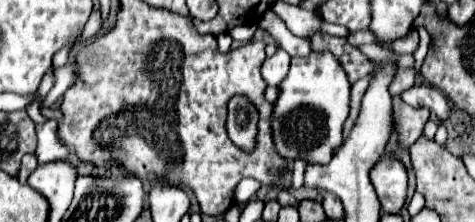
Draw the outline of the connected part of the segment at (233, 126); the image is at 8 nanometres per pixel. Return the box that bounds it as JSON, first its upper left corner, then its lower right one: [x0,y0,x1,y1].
[228,122,256,150]

